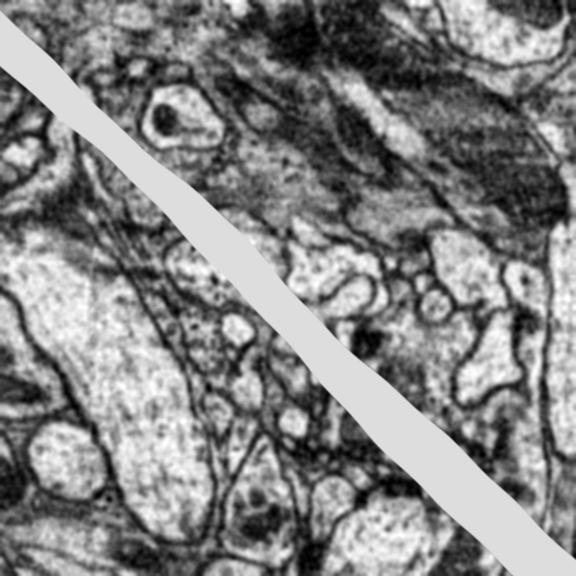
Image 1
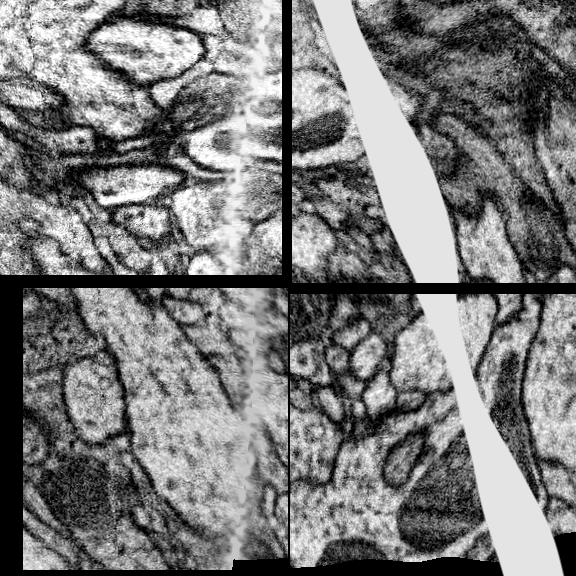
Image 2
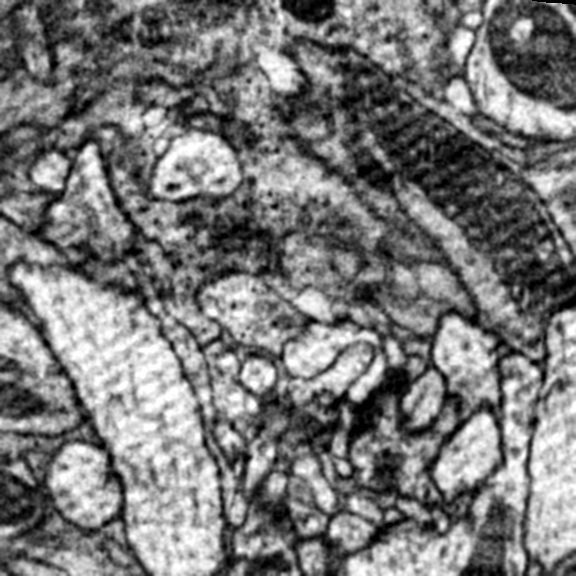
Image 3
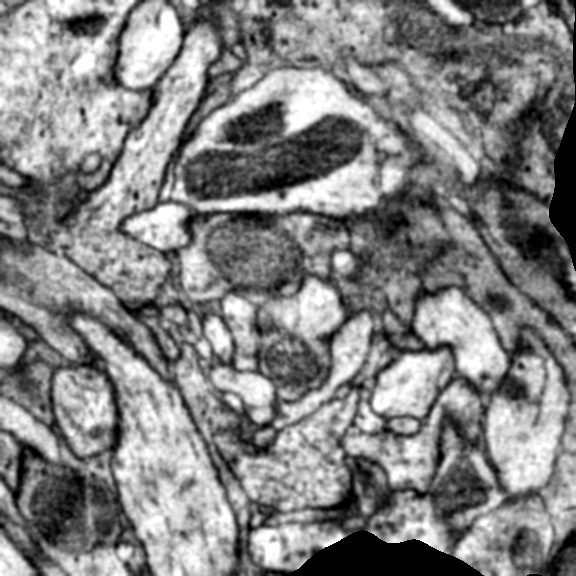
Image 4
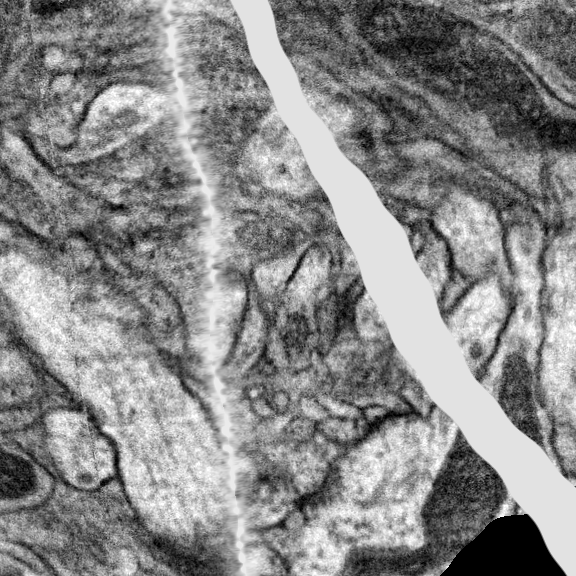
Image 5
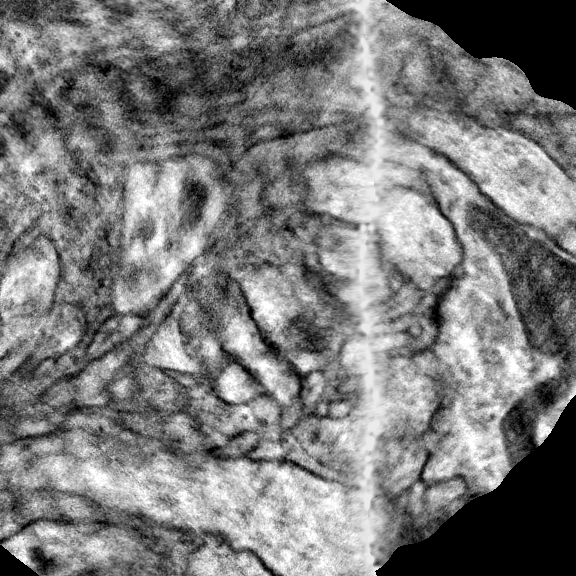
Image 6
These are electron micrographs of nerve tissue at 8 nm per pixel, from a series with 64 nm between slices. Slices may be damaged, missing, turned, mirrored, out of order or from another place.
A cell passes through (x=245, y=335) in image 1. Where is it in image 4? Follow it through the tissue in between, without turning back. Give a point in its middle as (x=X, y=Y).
(x=217, y=332)

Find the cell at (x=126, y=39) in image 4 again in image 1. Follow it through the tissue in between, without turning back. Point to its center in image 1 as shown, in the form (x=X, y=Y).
(x=180, y=116)

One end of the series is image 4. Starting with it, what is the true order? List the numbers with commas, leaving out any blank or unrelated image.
4, 2, 6, 5, 3, 1

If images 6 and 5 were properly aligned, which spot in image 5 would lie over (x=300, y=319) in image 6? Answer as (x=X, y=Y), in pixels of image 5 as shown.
(x=305, y=322)

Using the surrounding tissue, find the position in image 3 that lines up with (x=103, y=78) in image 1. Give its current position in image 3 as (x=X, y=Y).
(x=118, y=129)

